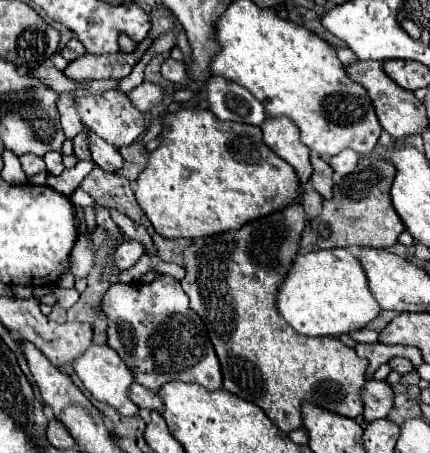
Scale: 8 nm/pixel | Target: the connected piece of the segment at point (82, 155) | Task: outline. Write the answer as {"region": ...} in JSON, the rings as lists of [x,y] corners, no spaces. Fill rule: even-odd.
{"region":[[[83,126],[83,130],[75,136],[75,140],[73,140],[73,150],[75,150],[75,156],[79,158],[79,160],[89,160],[91,158],[91,152],[89,152],[89,146],[87,146],[87,134],[89,134],[91,130],[87,128],[87,126]]]}

